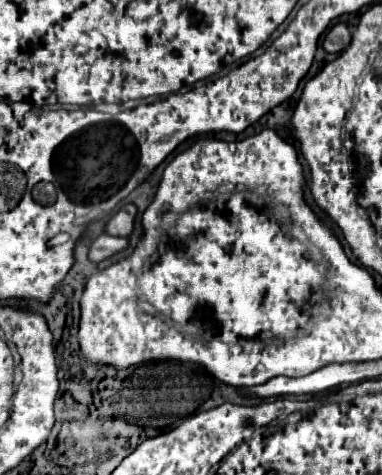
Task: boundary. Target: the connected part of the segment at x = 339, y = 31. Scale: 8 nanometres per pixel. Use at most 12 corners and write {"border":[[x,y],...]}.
{"border":[[344,23],[328,31],[322,45],[328,53],[340,53],[352,39]]}

